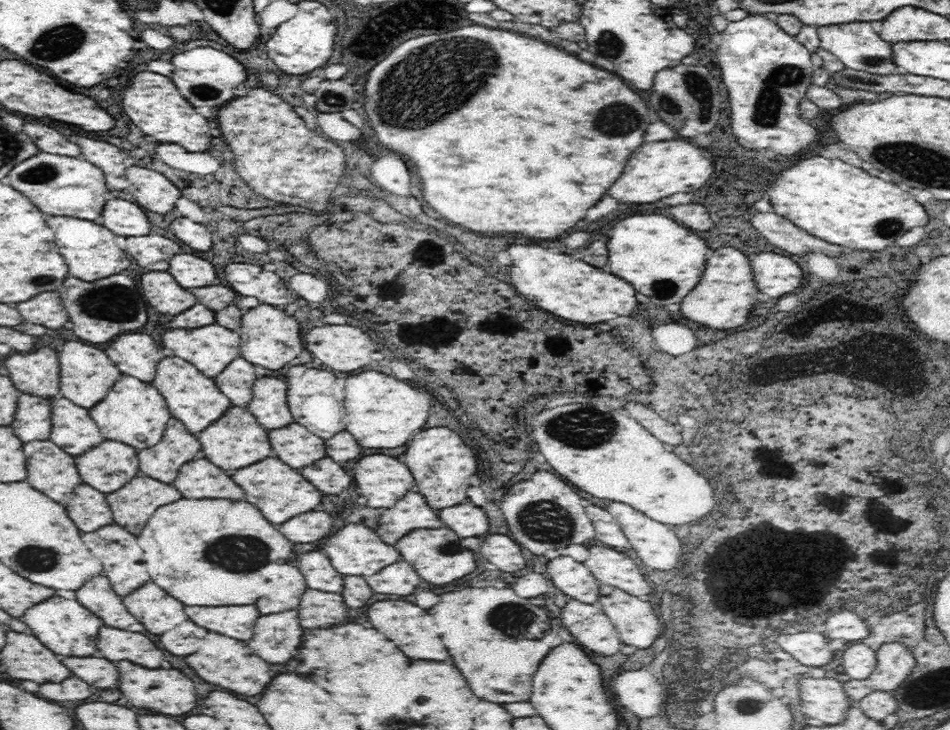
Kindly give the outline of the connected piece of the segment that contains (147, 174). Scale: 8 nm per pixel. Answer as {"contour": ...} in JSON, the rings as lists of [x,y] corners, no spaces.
{"contour":[[[132,166],[126,170],[126,178],[132,182],[128,192],[132,192],[140,208],[146,208],[156,214],[168,214],[176,208],[180,190],[160,172]]]}

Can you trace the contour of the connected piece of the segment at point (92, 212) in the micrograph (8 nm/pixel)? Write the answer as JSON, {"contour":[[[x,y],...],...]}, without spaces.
{"contour":[[[38,152],[30,160],[20,162],[8,178],[2,180],[12,188],[18,188],[26,198],[30,198],[42,212],[52,216],[72,216],[80,220],[96,222],[106,206],[104,194],[108,192],[104,172],[82,156],[60,156],[50,152]]]}

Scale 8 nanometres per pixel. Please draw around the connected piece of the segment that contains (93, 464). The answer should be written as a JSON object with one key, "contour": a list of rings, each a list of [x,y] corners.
{"contour":[[[104,440],[76,458],[76,470],[82,484],[110,494],[140,476],[138,450],[118,440]]]}

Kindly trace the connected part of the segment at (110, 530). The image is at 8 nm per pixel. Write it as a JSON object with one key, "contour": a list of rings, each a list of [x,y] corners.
{"contour":[[[108,524],[108,526],[102,526],[94,532],[84,532],[84,544],[88,546],[88,550],[98,556],[102,560],[102,566],[104,566],[104,576],[110,580],[114,592],[122,598],[126,598],[128,594],[132,594],[134,590],[142,588],[146,584],[146,580],[150,578],[146,574],[148,566],[142,558],[142,548],[138,544],[138,536],[130,534],[126,528],[118,526],[118,524]]]}

